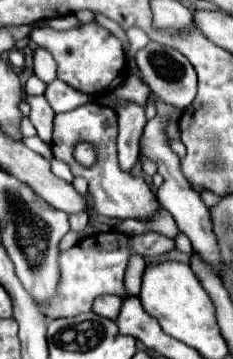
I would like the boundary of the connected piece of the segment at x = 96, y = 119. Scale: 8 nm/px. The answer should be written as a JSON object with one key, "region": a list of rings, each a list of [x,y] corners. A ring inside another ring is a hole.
{"region":[[[87,103],[83,107],[77,107],[67,113],[55,115],[55,127],[53,127],[53,141],[51,149],[53,155],[61,161],[65,161],[71,167],[73,175],[81,175],[89,181],[89,191],[95,199],[95,213],[105,217],[117,217],[117,219],[147,219],[157,211],[157,199],[151,193],[149,185],[133,177],[129,173],[121,173],[117,163],[117,113],[115,109],[99,103]],[[79,143],[93,145],[97,153],[97,161],[91,167],[83,167],[75,161],[73,151]]]}

